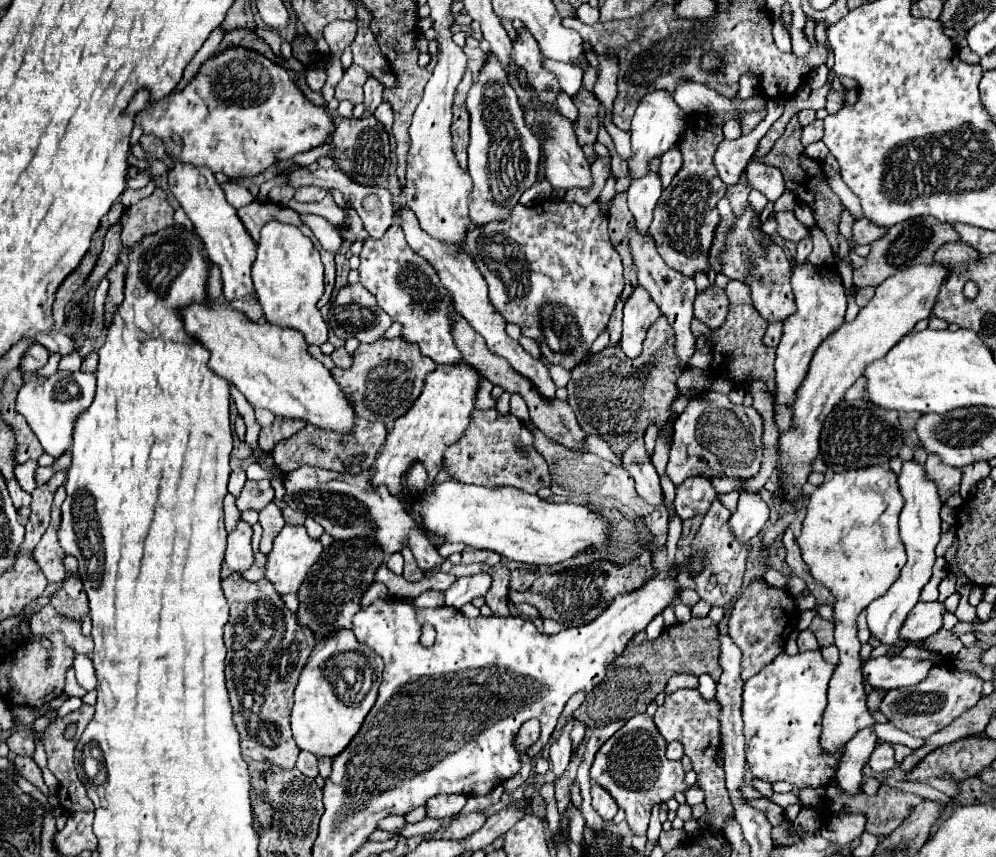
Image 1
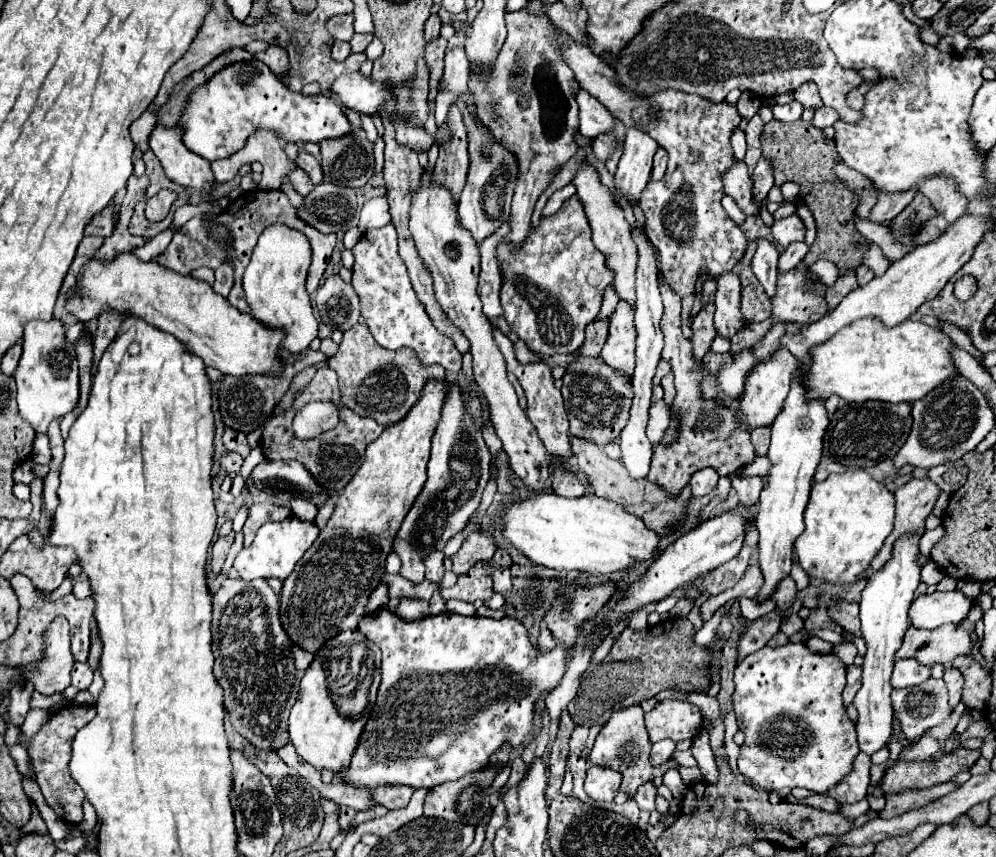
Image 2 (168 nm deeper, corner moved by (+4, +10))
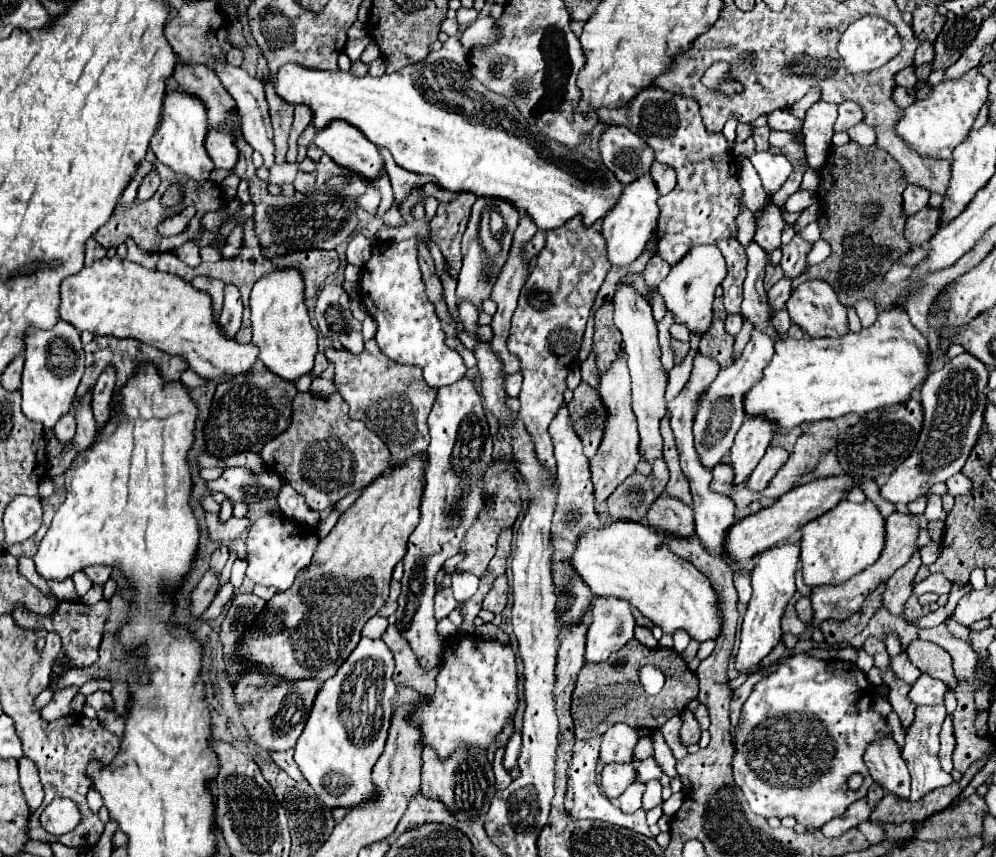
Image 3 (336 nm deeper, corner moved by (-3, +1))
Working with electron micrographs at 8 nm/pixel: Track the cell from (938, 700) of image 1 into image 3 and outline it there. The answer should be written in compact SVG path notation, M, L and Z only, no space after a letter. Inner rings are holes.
M918 705L916 707L916 719L910 725L910 731L906 735L904 753L902 753L902 759L906 761L910 777L912 777L910 801L918 801L924 795L928 795L930 791L934 791L936 787L944 787L944 785L950 785L954 781L950 773L942 771L940 761L938 761L938 733L940 733L944 719L946 719L946 707L944 705L930 705L930 707Z

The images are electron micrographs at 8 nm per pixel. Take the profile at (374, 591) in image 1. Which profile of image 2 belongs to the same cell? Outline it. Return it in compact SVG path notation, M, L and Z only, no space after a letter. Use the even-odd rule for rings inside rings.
M381 582L381 584L373 590L373 594L369 596L369 602L367 602L365 610L367 610L367 614L371 614L373 610L387 606L387 602L389 602L389 590L387 590L387 584Z

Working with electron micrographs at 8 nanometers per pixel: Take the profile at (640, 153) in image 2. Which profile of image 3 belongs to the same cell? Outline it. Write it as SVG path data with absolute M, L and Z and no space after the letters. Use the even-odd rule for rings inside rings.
M644 175L638 181L624 187L618 205L606 215L606 219L602 223L602 235L606 241L606 257L612 267L626 267L626 265L634 263L646 249L648 239L656 231L658 197L660 195L658 195L658 191L654 191L654 183L650 181L650 175Z

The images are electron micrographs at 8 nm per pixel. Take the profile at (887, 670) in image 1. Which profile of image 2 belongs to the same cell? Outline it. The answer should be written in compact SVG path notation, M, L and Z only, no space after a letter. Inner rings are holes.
M905 658L905 660L897 660L895 662L895 670L893 670L893 676L891 676L891 684L895 688L907 688L907 686L921 684L929 676L931 676L929 666L919 664L917 660Z

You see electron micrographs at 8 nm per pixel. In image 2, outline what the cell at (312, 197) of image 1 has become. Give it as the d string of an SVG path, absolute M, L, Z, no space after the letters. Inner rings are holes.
M293 170L291 172L291 176L289 176L289 182L291 182L291 186L305 198L315 186L313 186L313 182L309 180L309 176L307 176L307 172L305 170Z

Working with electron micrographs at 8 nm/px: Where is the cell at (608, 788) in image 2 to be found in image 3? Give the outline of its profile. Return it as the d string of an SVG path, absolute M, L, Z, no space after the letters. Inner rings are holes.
M610 763L602 769L602 789L608 799L618 799L622 791L636 781L632 763Z

